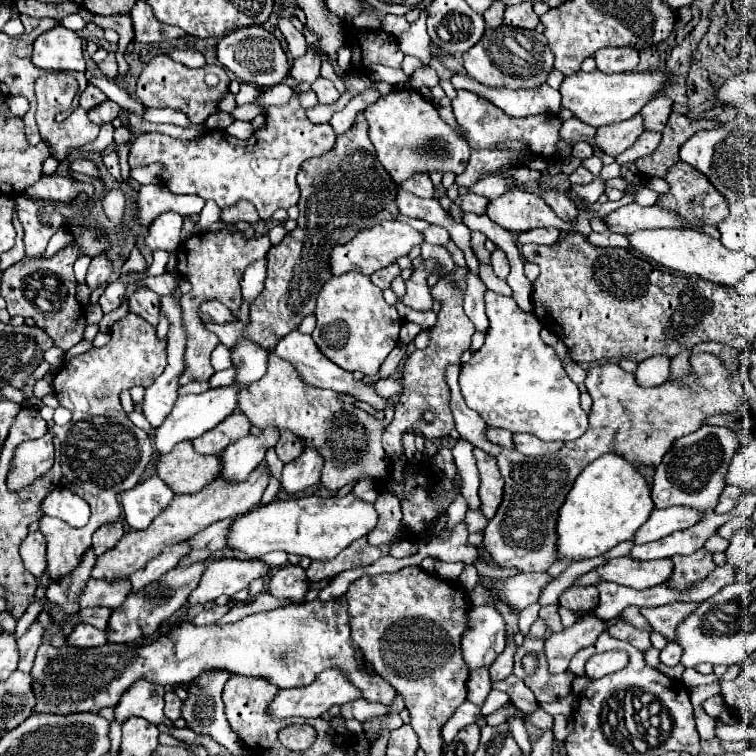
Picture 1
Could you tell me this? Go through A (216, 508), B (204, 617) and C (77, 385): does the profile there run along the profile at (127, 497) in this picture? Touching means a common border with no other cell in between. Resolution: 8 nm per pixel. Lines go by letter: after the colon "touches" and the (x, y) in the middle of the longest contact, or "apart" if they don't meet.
A: touches (155, 518)
B: apart
C: touches (119, 498)

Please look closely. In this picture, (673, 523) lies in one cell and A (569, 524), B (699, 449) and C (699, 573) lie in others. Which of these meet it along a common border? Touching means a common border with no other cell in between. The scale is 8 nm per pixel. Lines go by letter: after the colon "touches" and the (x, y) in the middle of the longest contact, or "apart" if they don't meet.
A: touches (642, 523)
B: touches (680, 505)
C: apart

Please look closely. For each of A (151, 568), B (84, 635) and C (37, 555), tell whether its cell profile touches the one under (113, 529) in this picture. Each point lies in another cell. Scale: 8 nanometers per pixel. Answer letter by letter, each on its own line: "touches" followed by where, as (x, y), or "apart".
A: apart
B: apart
C: apart

